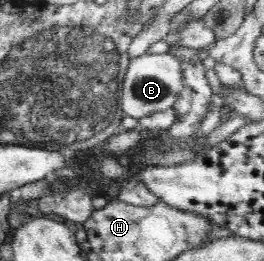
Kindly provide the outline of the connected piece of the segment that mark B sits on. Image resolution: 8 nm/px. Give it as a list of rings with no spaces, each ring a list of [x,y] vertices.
[[[170,52],[166,54],[147,54],[129,61],[127,72],[122,82],[121,98],[119,105],[124,115],[142,119],[157,112],[164,112],[180,100],[184,92],[184,67],[182,59],[174,57]]]

